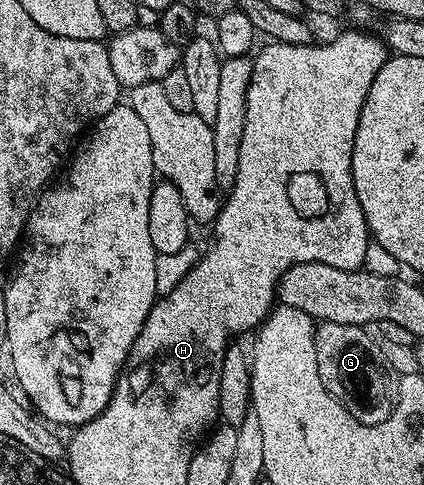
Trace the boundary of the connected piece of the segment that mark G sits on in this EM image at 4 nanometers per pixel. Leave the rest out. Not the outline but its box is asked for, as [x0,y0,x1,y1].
[313,323,399,424]

